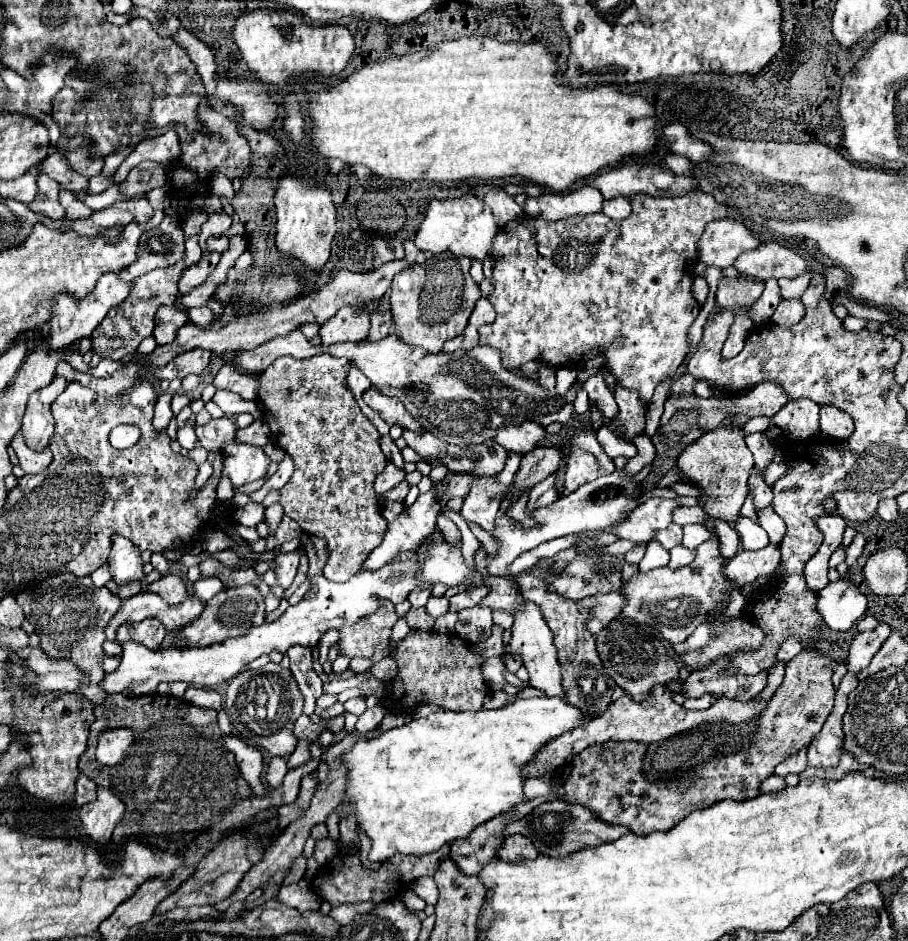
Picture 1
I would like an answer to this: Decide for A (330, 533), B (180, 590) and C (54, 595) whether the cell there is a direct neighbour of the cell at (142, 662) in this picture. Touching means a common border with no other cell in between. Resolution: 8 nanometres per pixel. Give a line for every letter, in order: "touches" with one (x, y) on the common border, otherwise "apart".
A: touches (328, 559)
B: apart
C: touches (100, 685)

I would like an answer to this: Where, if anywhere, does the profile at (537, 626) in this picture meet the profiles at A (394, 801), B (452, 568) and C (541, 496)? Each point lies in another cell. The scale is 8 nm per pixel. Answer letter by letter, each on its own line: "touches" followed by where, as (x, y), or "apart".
A: touches (554, 696)
B: apart
C: apart

